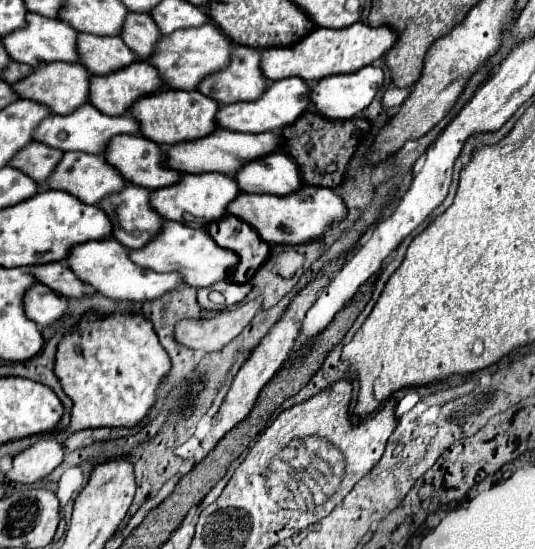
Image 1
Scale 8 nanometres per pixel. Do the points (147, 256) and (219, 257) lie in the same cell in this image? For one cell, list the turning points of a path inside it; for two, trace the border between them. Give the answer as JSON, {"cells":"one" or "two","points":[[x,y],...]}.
{"cells":"one","points":[[183,255]]}

